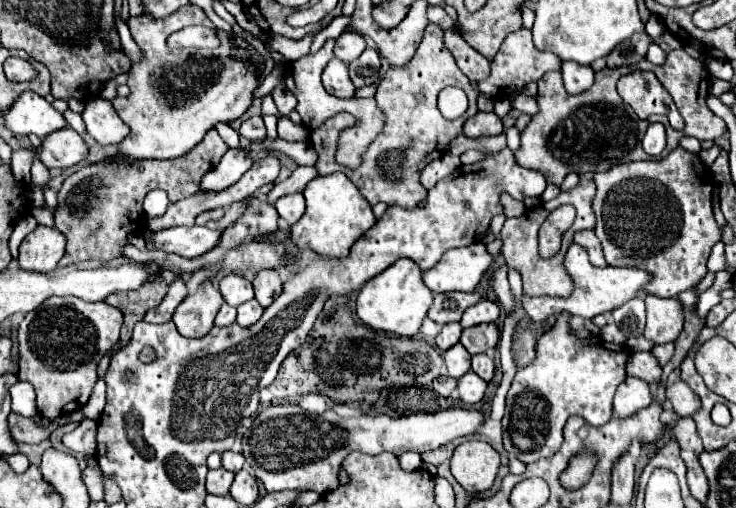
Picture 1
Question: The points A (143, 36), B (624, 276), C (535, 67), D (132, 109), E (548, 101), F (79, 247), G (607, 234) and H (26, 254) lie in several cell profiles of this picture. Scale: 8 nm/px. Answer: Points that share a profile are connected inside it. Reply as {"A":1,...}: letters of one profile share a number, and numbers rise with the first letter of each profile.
{"A":1,"B":2,"C":3,"D":1,"E":4,"F":5,"G":6,"H":7}

